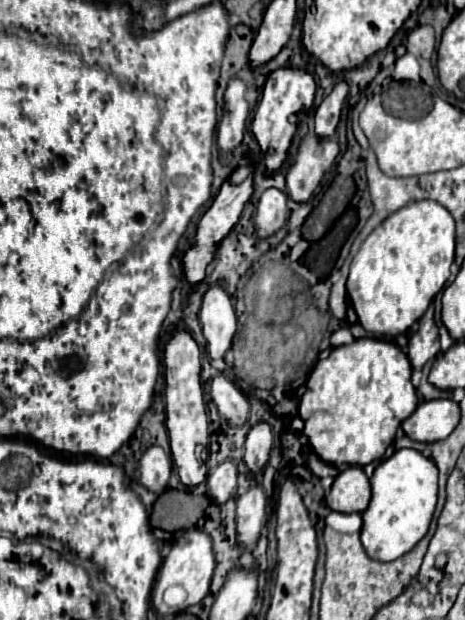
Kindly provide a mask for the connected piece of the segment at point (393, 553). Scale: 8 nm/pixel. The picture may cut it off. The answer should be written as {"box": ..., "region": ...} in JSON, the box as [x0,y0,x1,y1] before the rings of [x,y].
{"box":[361,450,437,562],"region":[[[397,450],[371,476],[371,502],[363,516],[361,544],[371,560],[393,562],[427,534],[437,504],[437,466],[417,450]]]}

